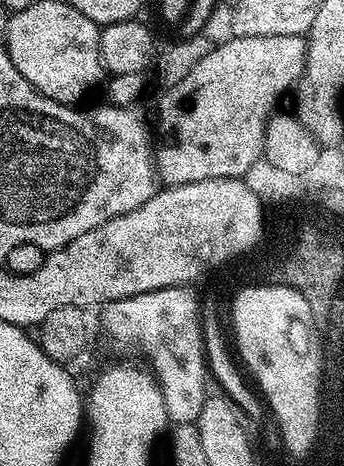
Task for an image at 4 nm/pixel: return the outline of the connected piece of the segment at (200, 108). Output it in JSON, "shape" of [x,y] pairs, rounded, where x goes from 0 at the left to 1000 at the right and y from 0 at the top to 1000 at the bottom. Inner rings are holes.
{"shape":[[[852,73],[680,77],[672,86],[628,92],[613,112],[596,116],[596,124],[584,124],[526,176],[494,182],[462,215],[459,300],[448,320],[459,384],[494,399],[619,382],[709,380],[735,348],[765,335],[776,260],[802,238],[799,221],[866,180],[890,131],[890,84]]]}

